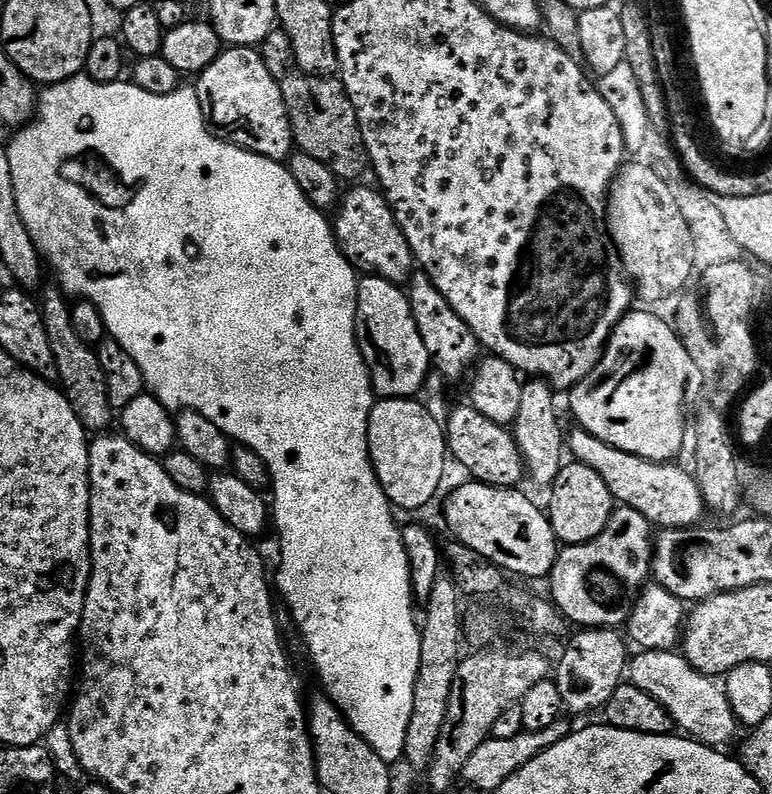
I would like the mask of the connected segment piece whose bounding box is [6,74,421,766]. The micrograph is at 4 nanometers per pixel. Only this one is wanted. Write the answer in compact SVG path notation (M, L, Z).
M87 74L71 76L69 80L47 85L39 93L34 119L25 124L13 136L16 137L10 142L7 141L6 147L8 149L12 185L14 186L14 198L18 204L22 222L26 226L26 230L30 230L30 238L36 243L36 249L39 250L41 257L46 261L47 267L51 271L52 268L56 271L57 281L55 280L55 283L69 297L74 296L72 298L88 301L97 307L104 319L107 335L111 339L117 340L126 352L130 354L130 358L134 358L134 362L138 362L138 366L142 370L145 389L151 395L156 396L158 402L162 402L162 406L166 406L169 410L187 406L191 411L202 414L202 418L210 418L210 422L214 422L214 426L218 426L218 430L222 430L229 441L246 445L250 450L254 450L254 454L258 458L262 458L262 462L268 468L271 491L276 491L274 528L276 524L276 532L280 535L280 569L277 570L276 576L274 572L275 587L278 589L278 592L278 587L280 587L280 592L284 595L285 602L288 603L286 611L291 623L293 625L296 623L296 628L300 631L300 636L304 639L304 644L308 647L309 654L312 655L312 664L316 667L316 672L320 675L320 680L324 683L325 690L328 691L325 692L327 699L331 700L339 708L344 719L348 721L348 725L376 751L378 758L382 758L390 766L395 765L395 760L399 761L403 757L404 747L406 746L406 726L410 726L410 713L414 710L414 682L418 678L418 666L420 665L421 625L418 623L418 612L414 607L412 598L412 583L410 582L412 571L406 558L402 528L399 523L396 525L396 520L392 517L394 515L392 503L386 498L386 494L376 477L376 472L372 469L372 461L368 459L368 423L370 422L370 414L374 403L374 389L372 386L372 375L368 372L366 362L360 353L360 344L356 340L356 285L358 283L358 272L353 268L351 262L343 256L342 250L336 243L336 233L329 218L327 220L324 217L327 215L321 209L314 207L306 198L306 194L302 194L298 182L294 182L294 178L281 161L262 158L258 154L246 151L244 148L228 144L225 140L216 139L212 135L209 121L204 119L204 111L196 97L196 89L192 86L175 88L170 95L163 96L162 94L146 94L146 90L142 90L131 82L95 84Z

